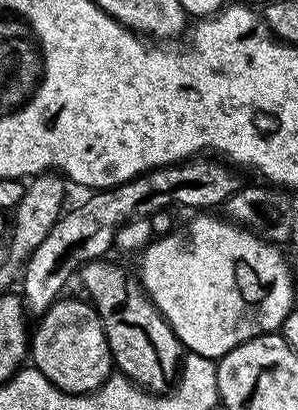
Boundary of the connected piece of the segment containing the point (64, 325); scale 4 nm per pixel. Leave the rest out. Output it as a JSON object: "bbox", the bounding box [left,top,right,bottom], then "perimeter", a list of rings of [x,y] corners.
{"bbox":[28,296,115,393],"perimeter":[[[63,296],[55,301],[52,307],[48,307],[48,311],[41,314],[37,321],[38,326],[35,329],[33,326],[32,329],[28,357],[33,368],[39,369],[48,380],[56,383],[56,387],[60,387],[60,391],[94,393],[110,378],[115,363],[110,356],[108,339],[105,338],[104,327],[102,326],[102,317],[89,300],[83,299],[81,301],[78,297]]]}

